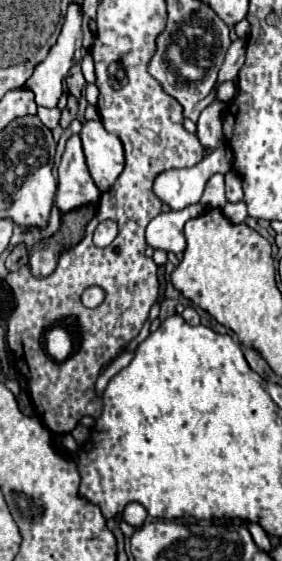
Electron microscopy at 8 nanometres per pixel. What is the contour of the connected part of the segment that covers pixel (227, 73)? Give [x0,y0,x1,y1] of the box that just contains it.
[214,40,246,92]

